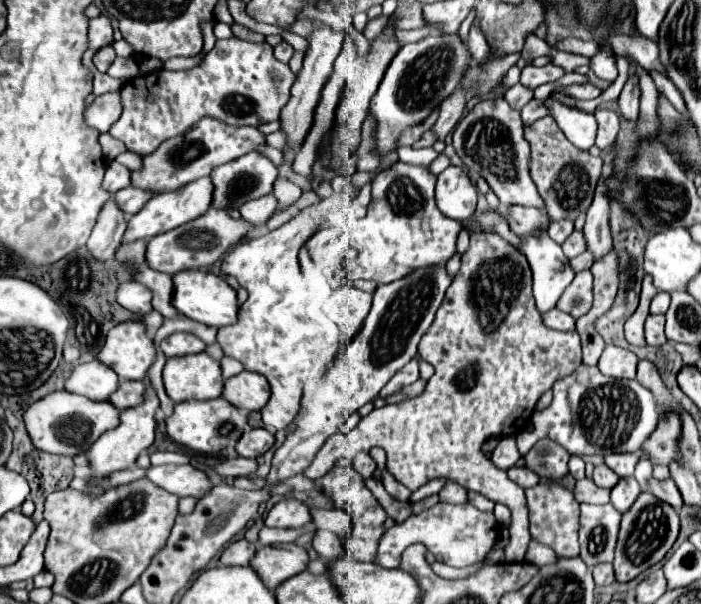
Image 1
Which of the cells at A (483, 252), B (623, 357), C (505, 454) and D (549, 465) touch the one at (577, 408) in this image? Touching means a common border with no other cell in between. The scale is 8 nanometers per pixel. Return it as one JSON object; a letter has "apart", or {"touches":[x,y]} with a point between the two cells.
{"A":{"touches":[566,375]},"B":{"touches":[612,376]},"C":{"touches":[517,446]},"D":{"touches":[553,441]}}

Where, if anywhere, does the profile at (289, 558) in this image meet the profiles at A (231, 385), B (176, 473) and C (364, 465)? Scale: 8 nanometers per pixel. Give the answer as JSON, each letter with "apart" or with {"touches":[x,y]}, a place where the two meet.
{"A":"apart","B":"apart","C":"apart"}

